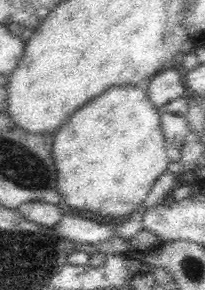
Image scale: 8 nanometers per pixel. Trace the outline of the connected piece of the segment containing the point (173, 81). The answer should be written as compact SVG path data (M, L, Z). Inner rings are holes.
M169 66L153 76L145 91L149 102L158 109L164 108L165 104L169 104L175 98L182 97L184 90L185 85L181 74Z

